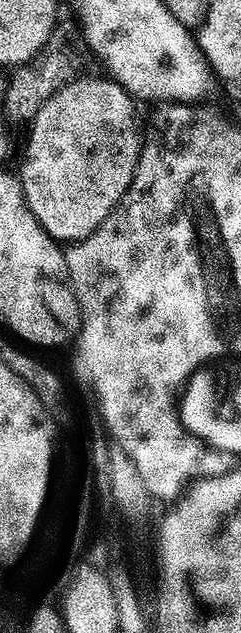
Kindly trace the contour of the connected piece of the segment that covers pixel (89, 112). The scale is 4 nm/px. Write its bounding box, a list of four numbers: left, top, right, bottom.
[17,79,145,242]

